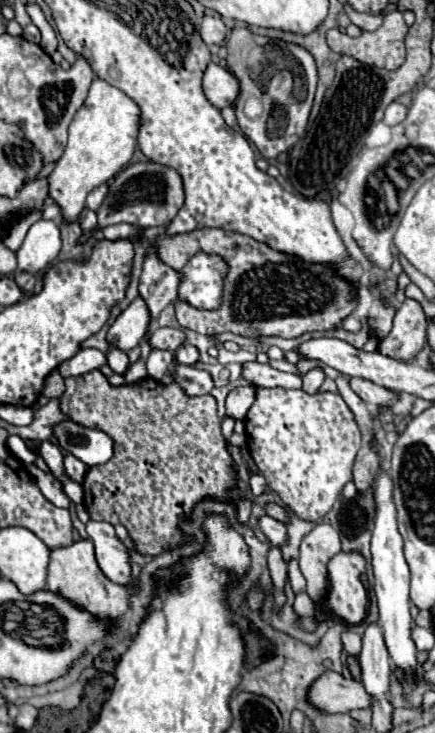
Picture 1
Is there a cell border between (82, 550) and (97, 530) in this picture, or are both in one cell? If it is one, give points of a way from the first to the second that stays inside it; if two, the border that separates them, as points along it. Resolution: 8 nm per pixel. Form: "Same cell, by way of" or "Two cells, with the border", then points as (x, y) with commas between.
Two cells, with the border (88, 540), (93, 542), (97, 563), (105, 577), (108, 577), (113, 583), (124, 586), (129, 585)

